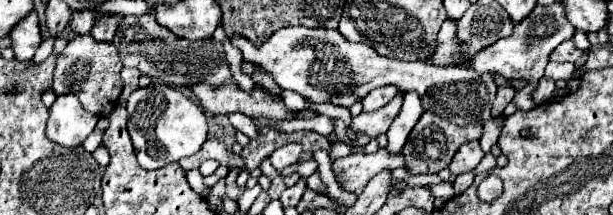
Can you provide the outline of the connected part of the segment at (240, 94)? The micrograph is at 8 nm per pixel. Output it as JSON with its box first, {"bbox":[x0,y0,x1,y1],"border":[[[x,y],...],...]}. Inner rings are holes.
{"bbox":[188,82,296,122],"border":[[[198,82],[188,86],[188,90],[192,90],[202,108],[212,114],[242,112],[250,118],[276,120],[276,122],[296,118],[296,112],[288,110],[280,96],[264,94],[258,86],[254,86],[252,92],[244,92],[238,86],[238,82],[222,82],[220,86]]]}

